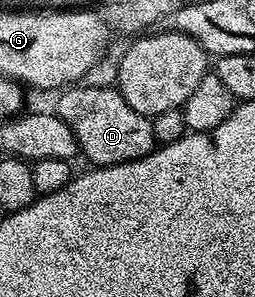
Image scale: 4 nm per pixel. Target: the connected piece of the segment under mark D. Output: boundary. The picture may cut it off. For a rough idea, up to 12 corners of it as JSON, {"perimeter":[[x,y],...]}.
{"perimeter":[[69,86],[55,111],[93,166],[158,147],[116,87]]}

